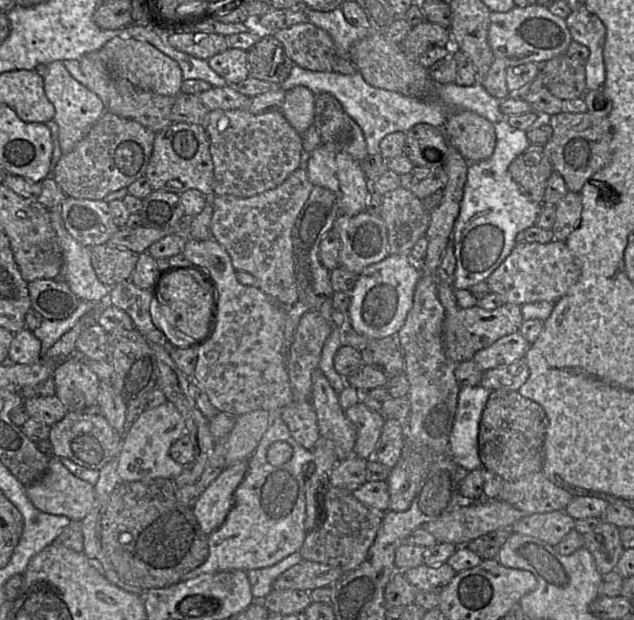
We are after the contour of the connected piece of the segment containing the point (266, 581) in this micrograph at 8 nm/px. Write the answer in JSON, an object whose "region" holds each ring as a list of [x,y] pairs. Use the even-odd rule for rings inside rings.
{"region":[[[297,551],[272,566],[247,571],[254,601],[256,599],[264,599],[272,590],[272,584],[276,578],[284,571],[303,560],[300,552]]]}

